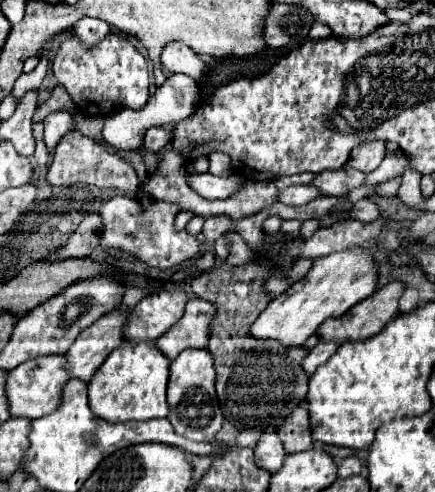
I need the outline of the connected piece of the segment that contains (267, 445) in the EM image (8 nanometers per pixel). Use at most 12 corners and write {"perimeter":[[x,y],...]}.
{"perimeter":[[274,431],[256,445],[256,467],[276,473],[286,451]]}

